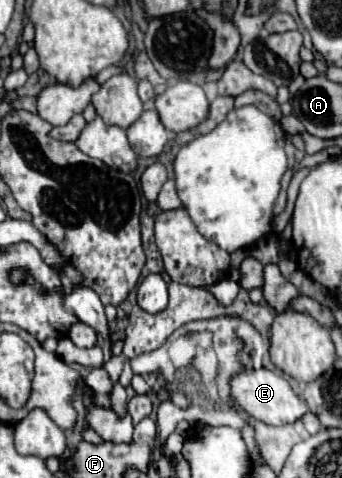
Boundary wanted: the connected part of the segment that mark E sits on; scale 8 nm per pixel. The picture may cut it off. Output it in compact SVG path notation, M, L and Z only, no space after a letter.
M261 368L261 370L245 370L239 372L233 380L231 380L231 394L235 398L235 402L253 418L271 424L271 426L283 426L283 424L293 424L299 418L305 416L307 406L305 400L301 400L293 388L289 386L289 382L281 376L277 376L275 372Z

